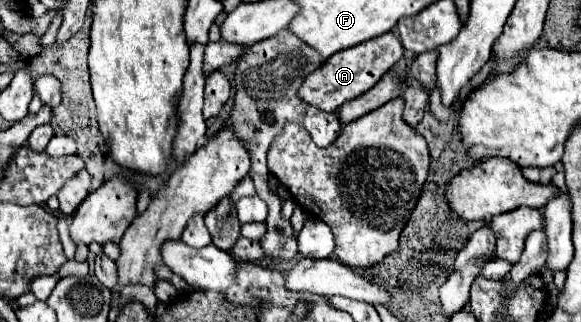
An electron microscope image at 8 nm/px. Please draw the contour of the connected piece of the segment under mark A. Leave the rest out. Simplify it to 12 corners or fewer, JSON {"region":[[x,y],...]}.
{"region":[[393,32],[337,52],[299,98],[325,112],[371,90],[401,56]]}

